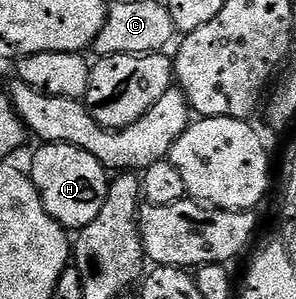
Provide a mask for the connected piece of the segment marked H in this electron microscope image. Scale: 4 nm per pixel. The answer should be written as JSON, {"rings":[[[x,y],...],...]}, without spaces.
{"rings":[[[42,143],[40,147],[27,172],[39,190],[39,198],[47,214],[51,214],[51,218],[55,218],[55,222],[59,222],[66,230],[86,228],[95,222],[95,214],[103,210],[103,202],[111,183],[110,173],[95,157],[87,154],[87,150],[79,146]]]}

